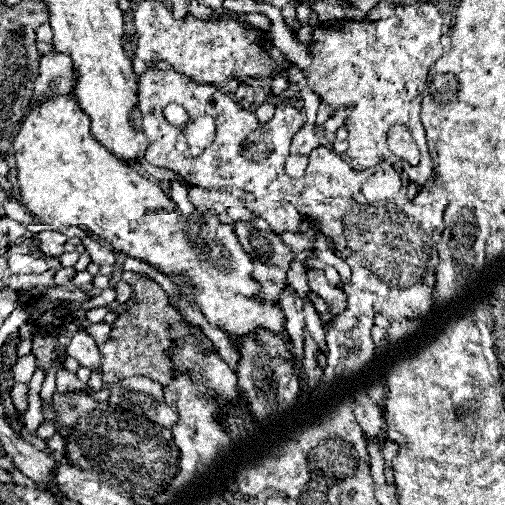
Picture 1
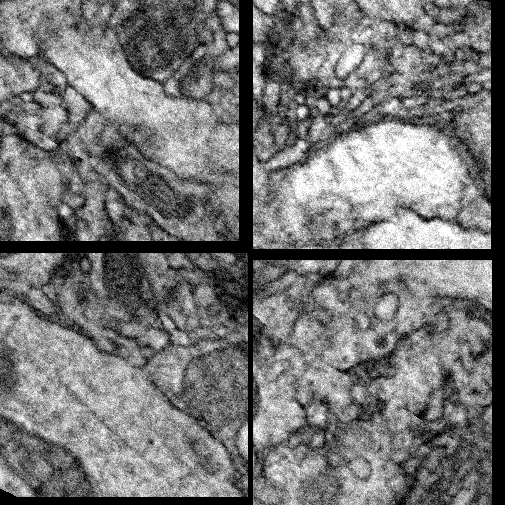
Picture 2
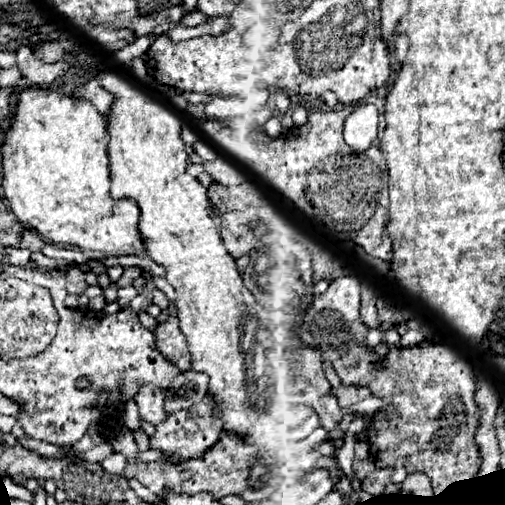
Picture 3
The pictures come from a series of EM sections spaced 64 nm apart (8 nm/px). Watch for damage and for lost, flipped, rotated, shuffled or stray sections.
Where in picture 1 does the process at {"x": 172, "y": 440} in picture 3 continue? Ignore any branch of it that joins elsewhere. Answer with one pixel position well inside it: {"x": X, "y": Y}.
{"x": 122, "y": 451}

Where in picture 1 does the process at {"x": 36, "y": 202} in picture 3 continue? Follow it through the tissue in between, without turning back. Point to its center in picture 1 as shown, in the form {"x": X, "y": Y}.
{"x": 90, "y": 197}

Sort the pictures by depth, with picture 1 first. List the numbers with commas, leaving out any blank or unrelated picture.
1, 2, 3

